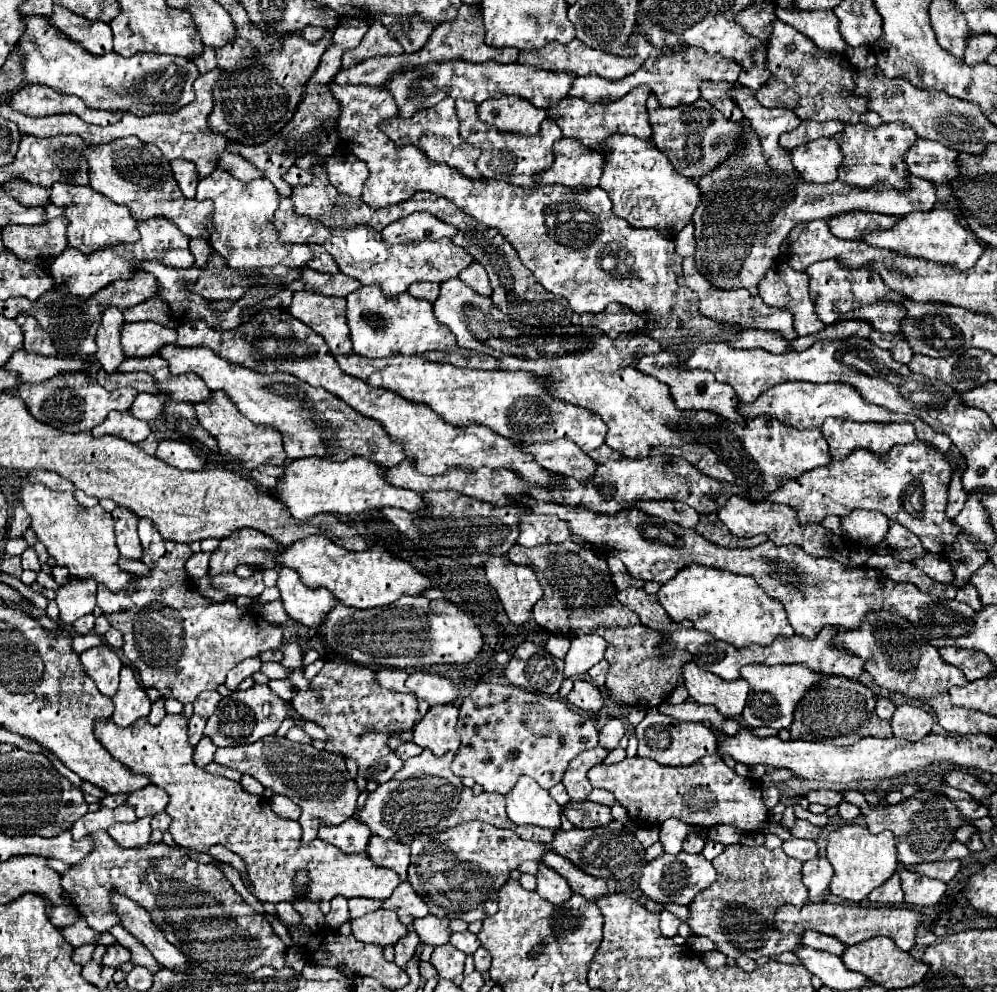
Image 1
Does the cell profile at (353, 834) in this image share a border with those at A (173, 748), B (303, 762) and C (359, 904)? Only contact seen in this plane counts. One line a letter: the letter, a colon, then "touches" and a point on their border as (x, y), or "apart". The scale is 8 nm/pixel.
A: touches (339, 848)
B: touches (332, 824)
C: apart

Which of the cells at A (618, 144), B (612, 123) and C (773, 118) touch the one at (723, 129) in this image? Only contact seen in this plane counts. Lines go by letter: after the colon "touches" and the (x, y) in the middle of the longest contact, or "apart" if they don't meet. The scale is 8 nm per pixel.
A: touches (671, 163)
B: touches (648, 116)
C: touches (748, 121)

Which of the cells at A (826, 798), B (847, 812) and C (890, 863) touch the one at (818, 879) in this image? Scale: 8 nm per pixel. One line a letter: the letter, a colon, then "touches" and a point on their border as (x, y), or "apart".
A: apart
B: apart
C: touches (832, 870)

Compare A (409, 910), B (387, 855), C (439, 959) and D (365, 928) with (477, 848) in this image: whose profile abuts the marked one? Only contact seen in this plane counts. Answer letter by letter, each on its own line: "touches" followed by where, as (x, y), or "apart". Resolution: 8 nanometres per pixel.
A: touches (419, 895)
B: touches (409, 861)
C: apart
D: apart

